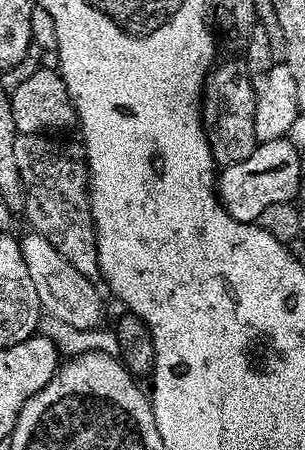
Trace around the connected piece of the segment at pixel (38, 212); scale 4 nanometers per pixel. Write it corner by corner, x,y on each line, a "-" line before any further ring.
24,133
16,138
16,167
20,170
24,213
33,231
40,233
80,274
99,275
96,230
90,209
90,171
81,143
53,140
50,134

